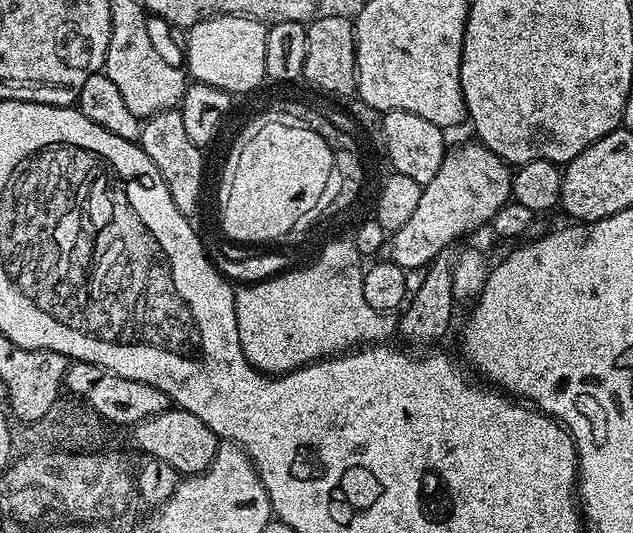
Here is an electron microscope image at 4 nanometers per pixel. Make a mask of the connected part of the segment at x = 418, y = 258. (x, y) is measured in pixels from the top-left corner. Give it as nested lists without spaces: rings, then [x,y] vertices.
[[[456,145],[445,152],[442,167],[430,183],[422,186],[418,208],[401,229],[391,234],[386,245],[387,260],[403,269],[431,265],[439,253],[445,252],[459,237],[472,233],[491,222],[500,208],[512,196],[512,174],[507,161],[502,160],[485,145]]]

